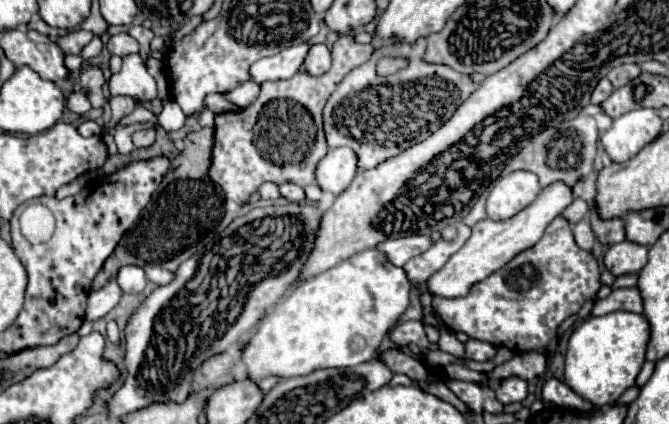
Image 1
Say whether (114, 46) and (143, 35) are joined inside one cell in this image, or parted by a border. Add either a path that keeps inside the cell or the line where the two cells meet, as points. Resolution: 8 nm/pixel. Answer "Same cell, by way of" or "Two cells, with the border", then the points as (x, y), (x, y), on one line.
Two cells, with the border (125, 29), (133, 38), (135, 38), (135, 40), (137, 40), (139, 46)

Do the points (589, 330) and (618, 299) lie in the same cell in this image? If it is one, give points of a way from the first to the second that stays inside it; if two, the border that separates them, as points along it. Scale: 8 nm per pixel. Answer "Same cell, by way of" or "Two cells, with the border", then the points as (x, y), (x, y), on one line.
Two cells, with the border (591, 315), (604, 316), (605, 314), (610, 314), (611, 312), (618, 311), (643, 313)

